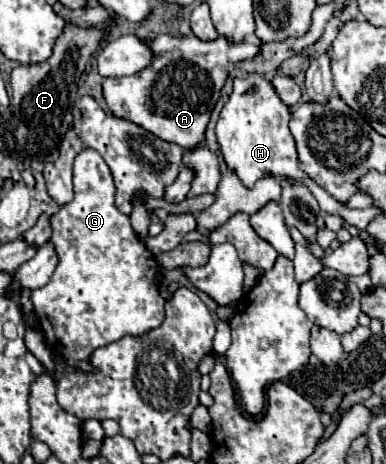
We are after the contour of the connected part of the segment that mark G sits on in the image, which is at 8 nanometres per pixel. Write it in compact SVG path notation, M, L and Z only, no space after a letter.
M84 149L74 161L74 199L62 205L50 217L50 241L56 249L58 265L50 281L30 295L46 343L52 351L58 351L66 359L68 367L74 369L80 361L90 361L90 355L96 347L118 341L124 335L140 337L154 327L160 327L164 321L164 299L156 285L160 265L146 249L142 239L134 233L130 217L116 209L114 197L116 185L106 161L94 149Z

